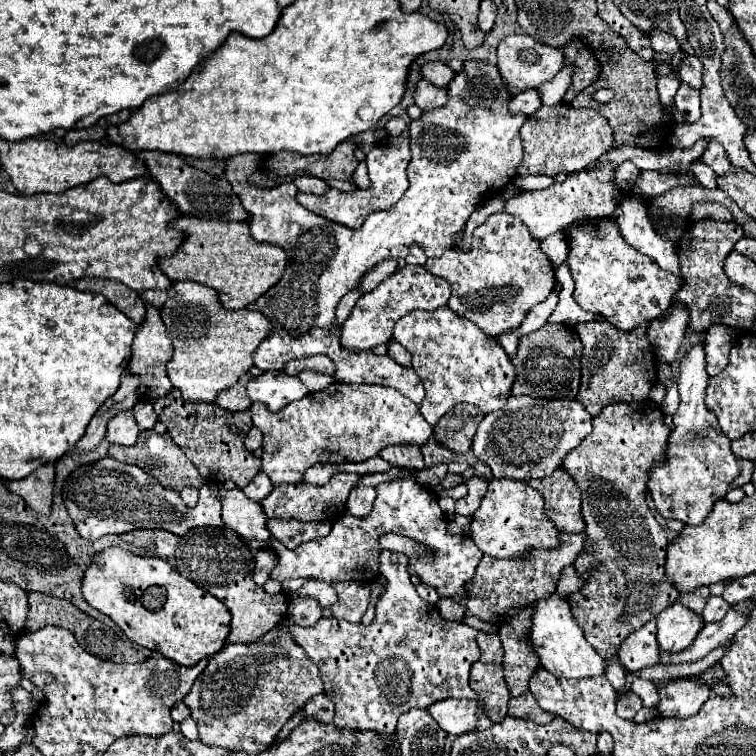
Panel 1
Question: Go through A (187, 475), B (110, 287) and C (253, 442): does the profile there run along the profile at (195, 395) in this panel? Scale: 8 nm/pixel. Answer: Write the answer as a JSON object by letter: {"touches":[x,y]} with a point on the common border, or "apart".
{"A":"apart","B":{"touches":[142,299]},"C":"apart"}

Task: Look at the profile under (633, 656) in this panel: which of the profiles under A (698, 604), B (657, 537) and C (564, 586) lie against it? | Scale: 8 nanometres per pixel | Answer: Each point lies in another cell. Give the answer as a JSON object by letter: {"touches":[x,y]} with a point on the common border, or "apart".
{"A":"apart","B":{"touches":[630,635]},"C":"apart"}

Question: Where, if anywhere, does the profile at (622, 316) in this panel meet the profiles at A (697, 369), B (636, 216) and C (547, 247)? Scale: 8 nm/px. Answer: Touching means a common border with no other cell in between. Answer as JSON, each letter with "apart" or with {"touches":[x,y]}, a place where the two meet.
{"A":"apart","B":{"touches":[643,252]},"C":{"touches":[567,248]}}

